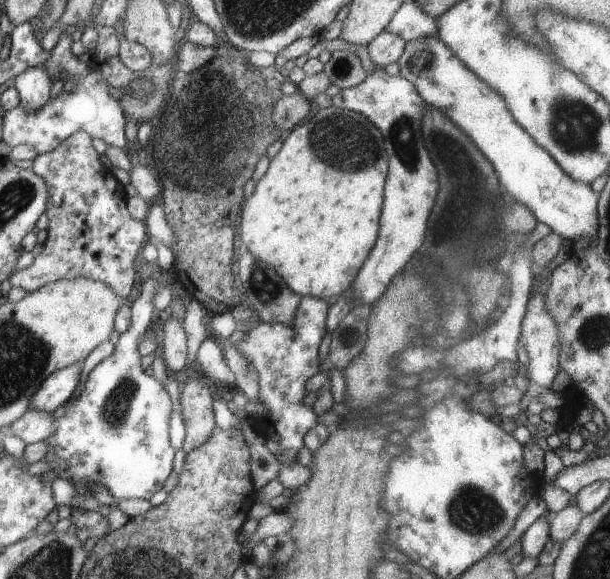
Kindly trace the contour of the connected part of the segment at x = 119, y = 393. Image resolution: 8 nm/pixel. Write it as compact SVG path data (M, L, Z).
M154 277L142 279L140 283L140 293L130 301L130 325L124 333L120 334L118 341L114 344L114 351L88 373L82 391L76 397L70 397L65 403L59 405L52 415L54 431L44 437L42 441L46 443L46 455L42 457L42 462L48 464L48 471L56 473L56 477L68 481L74 485L80 493L78 499L72 501L70 507L70 525L76 529L86 529L88 537L97 538L108 535L108 522L100 516L99 511L82 511L76 505L80 505L82 497L93 497L90 489L91 484L98 483L115 498L142 498L148 500L156 491L162 488L162 483L168 477L173 467L173 457L175 449L168 441L169 416L172 410L170 397L152 376L147 376L142 370L140 355L138 354L138 343L141 338L149 333L152 325L152 313L155 313L153 296L158 291L162 283L156 281Z

